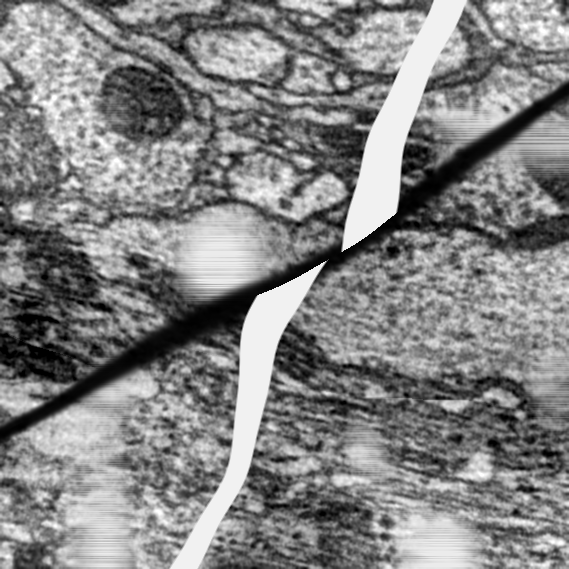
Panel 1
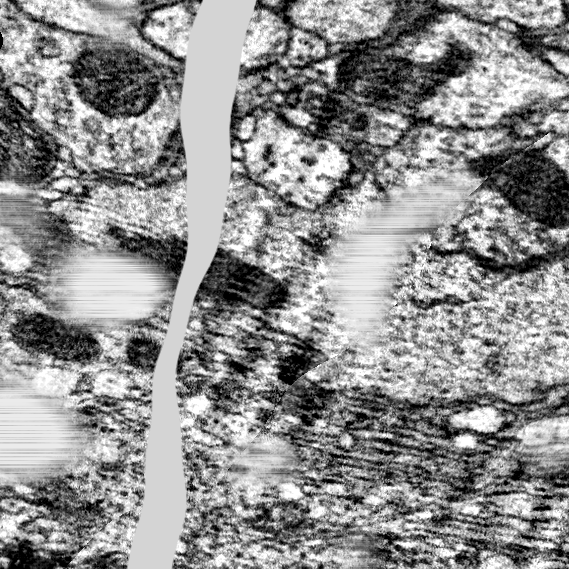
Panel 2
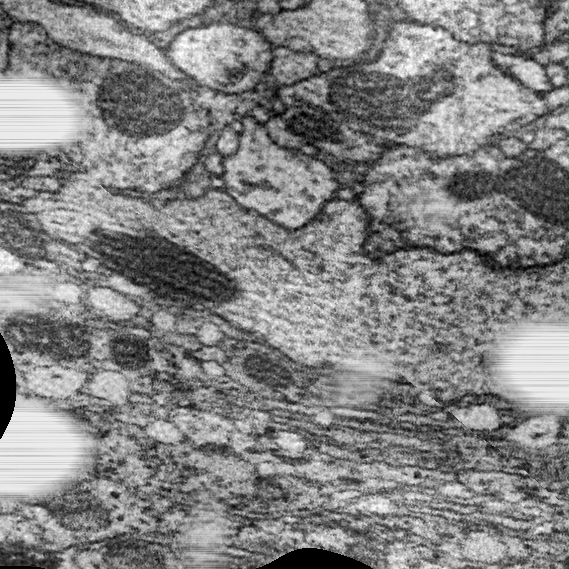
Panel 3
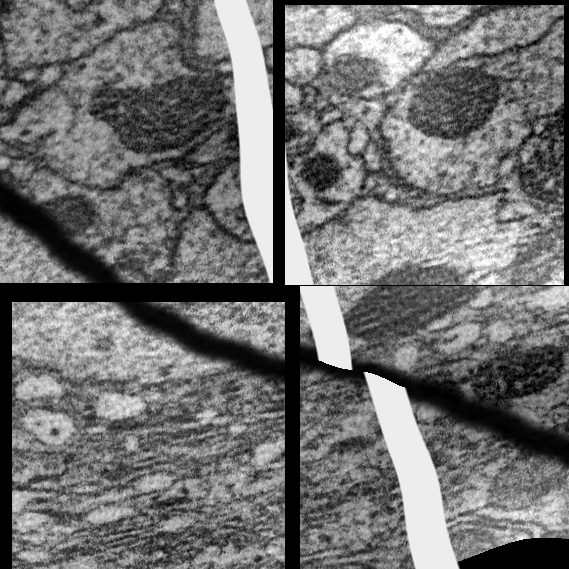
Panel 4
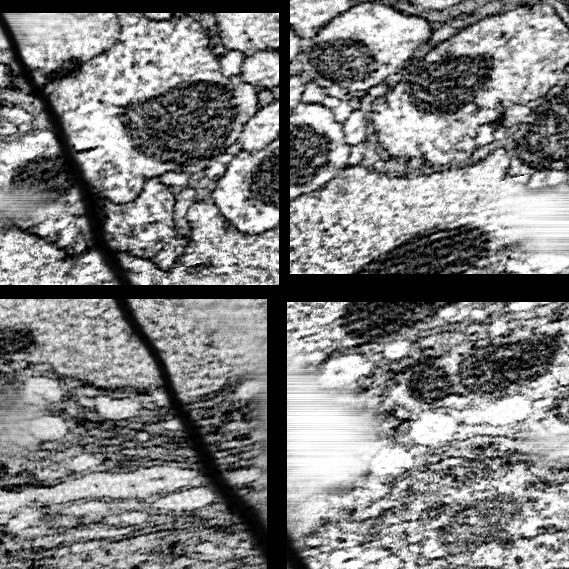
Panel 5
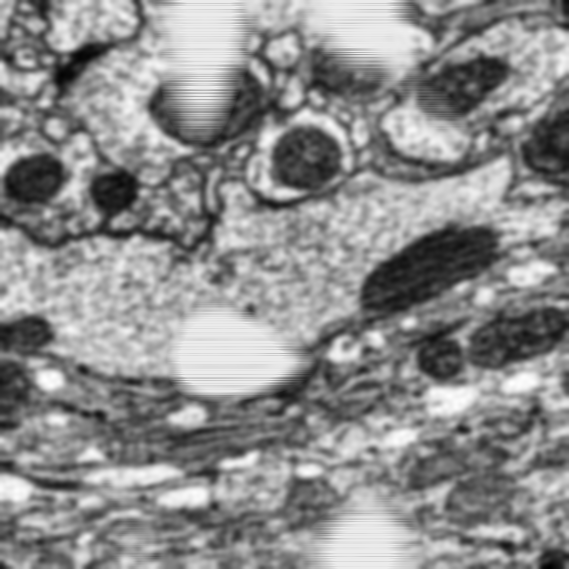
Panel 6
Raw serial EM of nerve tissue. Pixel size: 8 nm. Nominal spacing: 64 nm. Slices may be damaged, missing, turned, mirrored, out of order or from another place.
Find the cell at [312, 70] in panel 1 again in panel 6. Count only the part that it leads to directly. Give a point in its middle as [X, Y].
[281, 53]

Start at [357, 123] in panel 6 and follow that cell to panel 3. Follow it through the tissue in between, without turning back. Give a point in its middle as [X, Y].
[213, 163]

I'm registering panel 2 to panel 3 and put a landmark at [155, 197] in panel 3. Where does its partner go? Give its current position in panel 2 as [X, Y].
[135, 175]

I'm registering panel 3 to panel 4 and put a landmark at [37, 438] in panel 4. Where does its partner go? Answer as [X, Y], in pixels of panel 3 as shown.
[554, 442]

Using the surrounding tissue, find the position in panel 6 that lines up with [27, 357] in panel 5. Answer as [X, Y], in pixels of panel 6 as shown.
[35, 347]

